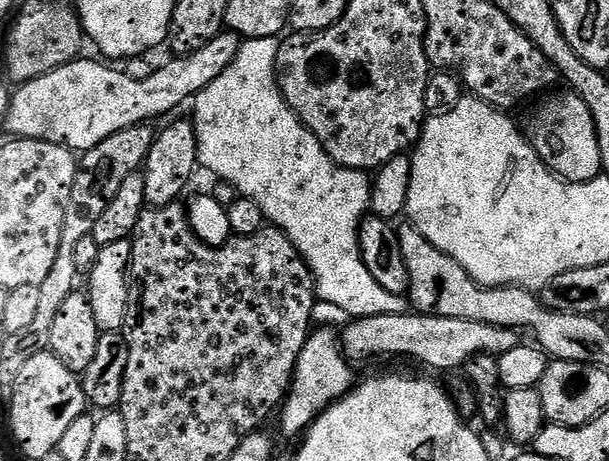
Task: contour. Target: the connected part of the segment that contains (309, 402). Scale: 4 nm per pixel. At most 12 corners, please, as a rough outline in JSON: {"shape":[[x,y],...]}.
{"shape":[[311,329],[282,399],[309,424],[356,382],[336,330]]}

